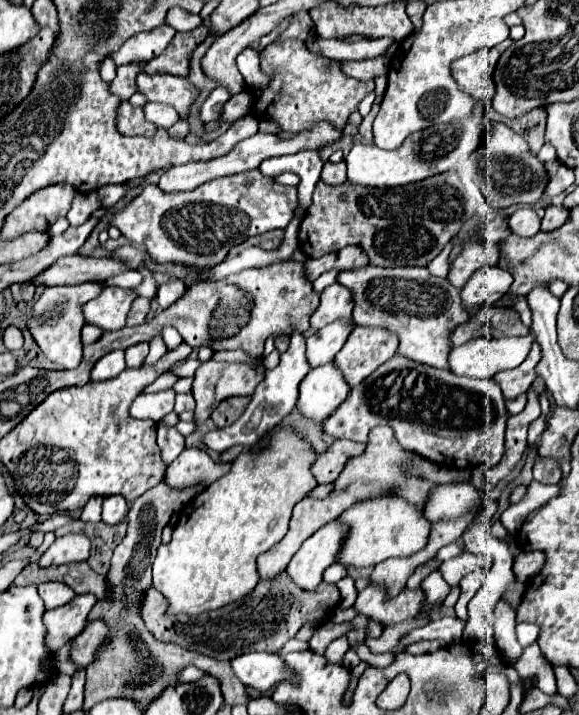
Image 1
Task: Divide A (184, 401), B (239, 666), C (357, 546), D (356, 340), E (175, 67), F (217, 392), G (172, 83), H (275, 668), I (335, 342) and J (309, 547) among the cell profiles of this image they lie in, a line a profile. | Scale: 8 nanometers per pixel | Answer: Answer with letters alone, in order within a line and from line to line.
A
B H
C
D
E
F
G
I
J

